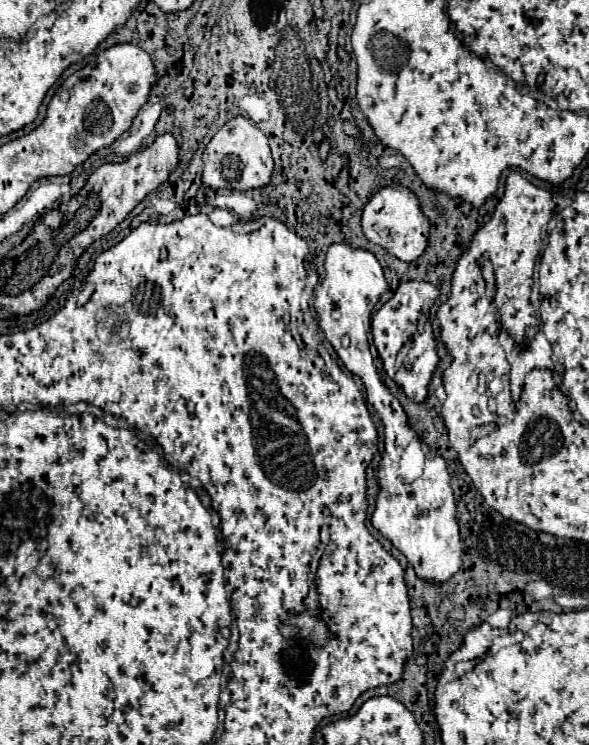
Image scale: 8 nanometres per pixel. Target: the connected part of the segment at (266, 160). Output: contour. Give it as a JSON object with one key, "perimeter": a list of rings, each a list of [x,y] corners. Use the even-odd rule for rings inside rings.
{"perimeter":[[[233,117],[209,141],[203,153],[203,183],[213,189],[255,189],[269,183],[273,159],[265,133],[247,117]]]}

